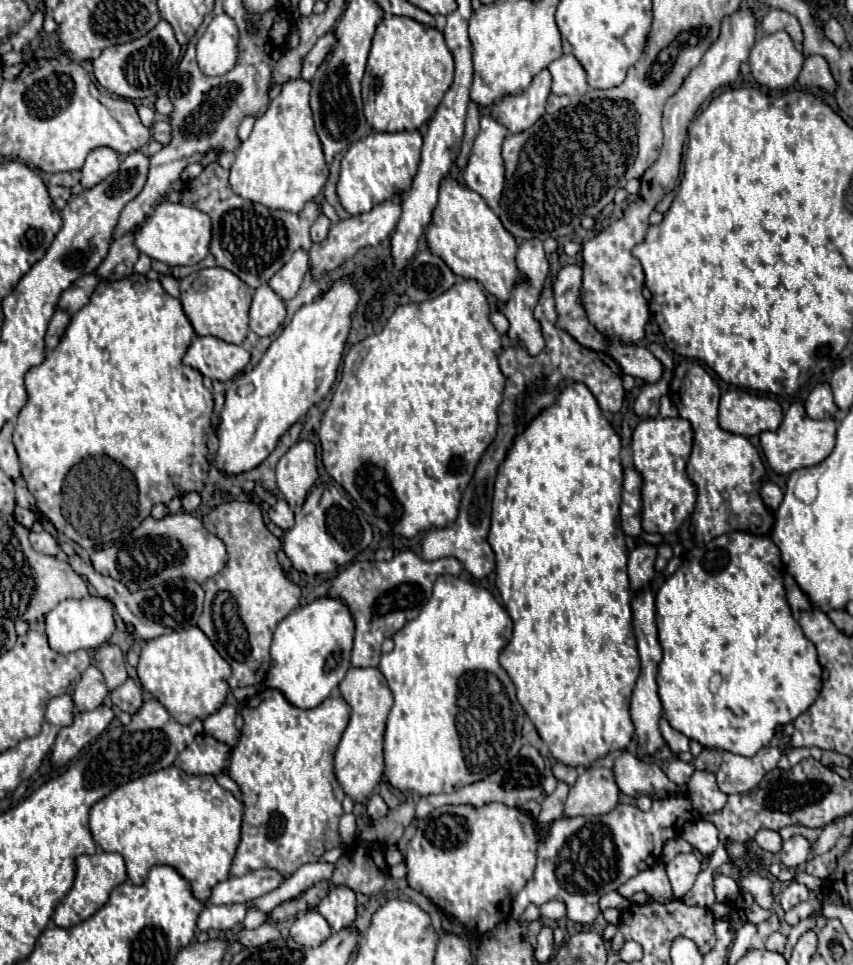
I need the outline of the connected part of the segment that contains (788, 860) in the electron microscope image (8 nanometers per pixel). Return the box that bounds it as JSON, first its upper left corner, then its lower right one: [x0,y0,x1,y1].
[781,836,811,868]

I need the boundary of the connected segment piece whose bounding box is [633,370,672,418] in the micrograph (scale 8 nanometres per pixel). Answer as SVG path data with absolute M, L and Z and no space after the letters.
M665 370L661 377L661 382L657 384L645 384L635 400L635 414L639 418L657 418L659 416L659 400L663 394L669 391L670 380L672 379L672 372Z

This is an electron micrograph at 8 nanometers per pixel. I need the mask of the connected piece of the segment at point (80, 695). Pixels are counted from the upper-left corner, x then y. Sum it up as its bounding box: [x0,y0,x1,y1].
[73,666,109,712]

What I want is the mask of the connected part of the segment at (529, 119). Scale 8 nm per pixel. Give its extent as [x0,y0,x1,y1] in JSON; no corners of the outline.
[491,70,551,134]

